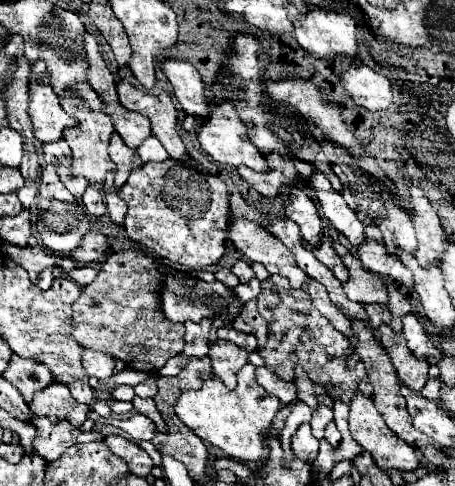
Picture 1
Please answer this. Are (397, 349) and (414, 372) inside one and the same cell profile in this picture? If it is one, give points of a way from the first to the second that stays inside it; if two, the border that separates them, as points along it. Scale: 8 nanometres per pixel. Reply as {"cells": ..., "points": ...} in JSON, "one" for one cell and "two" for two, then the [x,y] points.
{"cells":"one","points":[[408,362]]}

